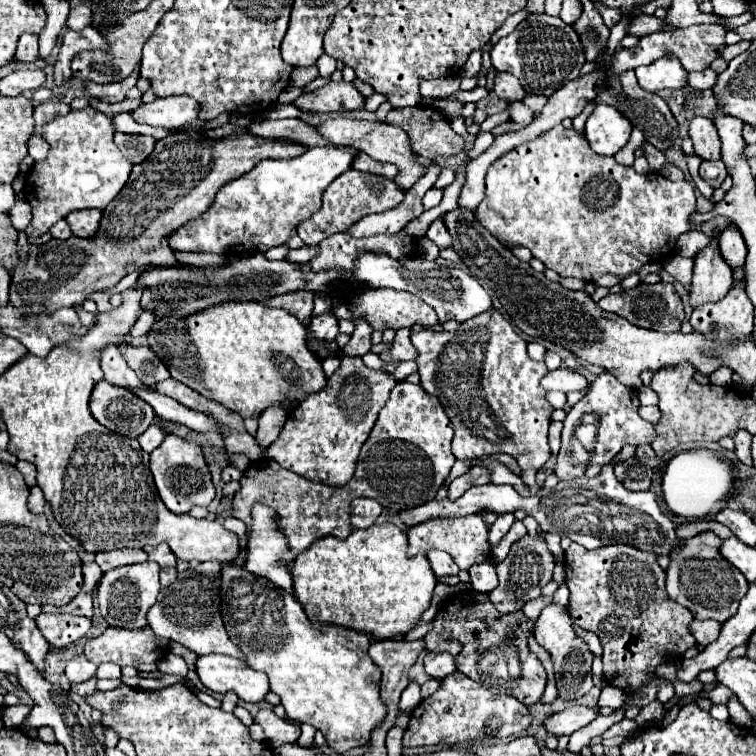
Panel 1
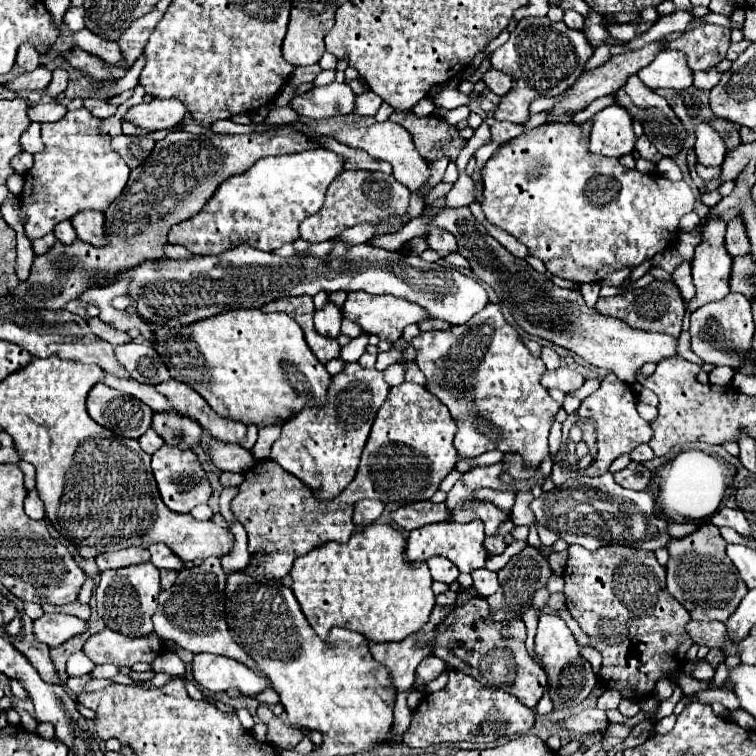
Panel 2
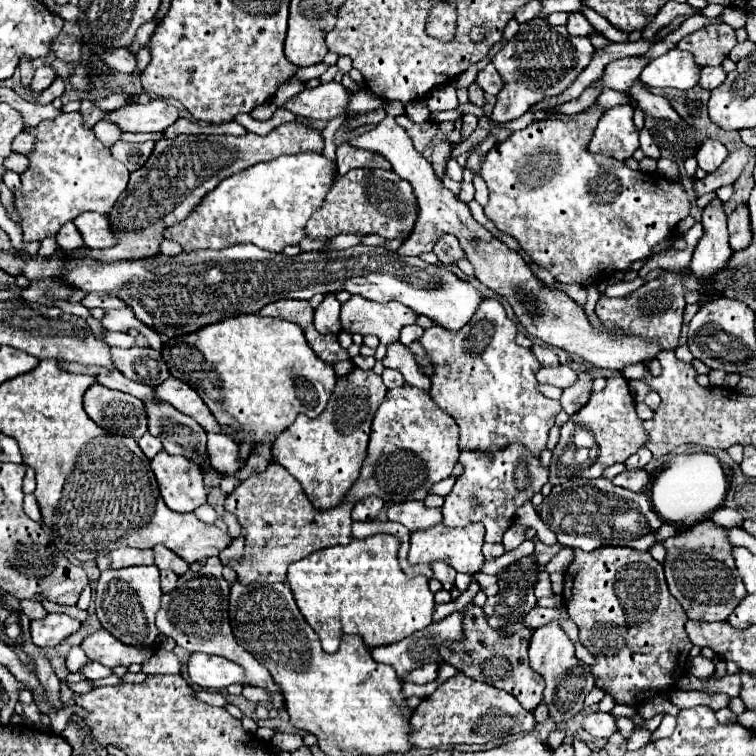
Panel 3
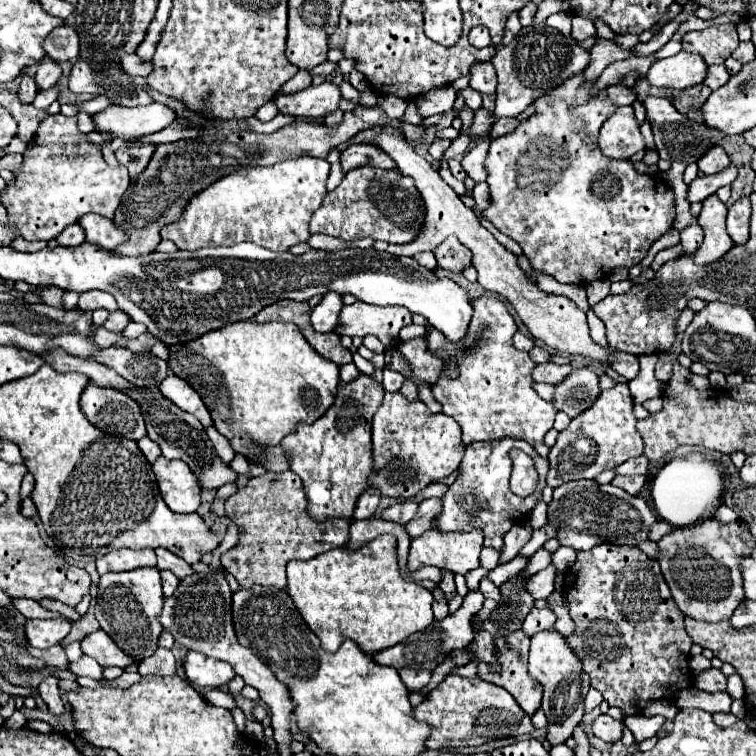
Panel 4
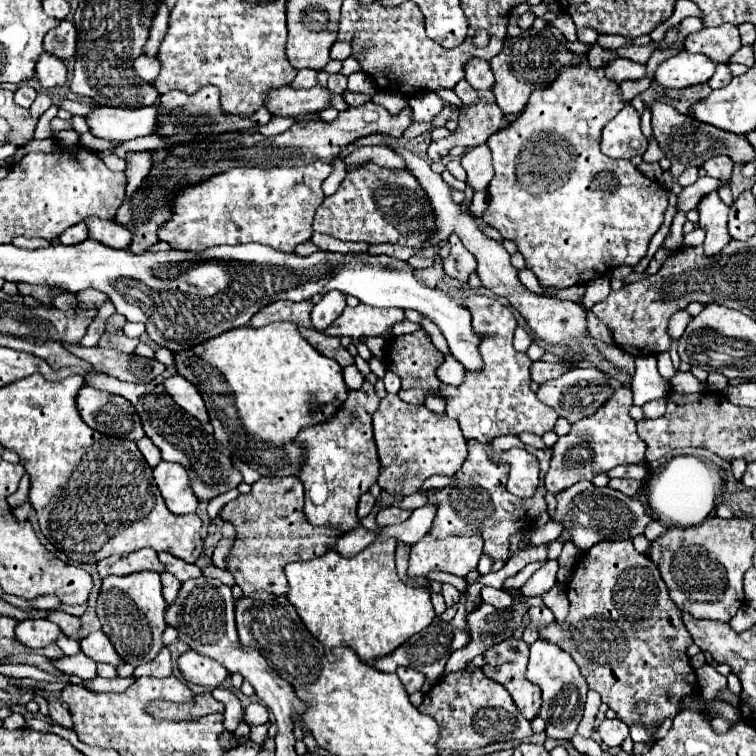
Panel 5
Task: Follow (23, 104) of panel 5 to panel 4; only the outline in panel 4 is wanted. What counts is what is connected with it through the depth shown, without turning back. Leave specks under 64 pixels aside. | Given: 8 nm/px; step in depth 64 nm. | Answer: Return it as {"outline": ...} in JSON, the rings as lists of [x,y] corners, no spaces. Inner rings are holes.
{"outline":[[[24,74],[24,76],[22,76],[20,90],[18,90],[18,100],[20,100],[22,104],[30,104],[30,102],[36,98],[36,94],[38,94],[38,88],[36,88],[34,80],[32,80],[28,74]]]}

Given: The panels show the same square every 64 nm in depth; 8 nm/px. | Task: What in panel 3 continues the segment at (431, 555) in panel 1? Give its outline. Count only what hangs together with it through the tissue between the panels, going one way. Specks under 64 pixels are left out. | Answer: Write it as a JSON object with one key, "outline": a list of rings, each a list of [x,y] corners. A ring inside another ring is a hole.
{"outline":[[[434,562],[432,564],[432,570],[434,570],[434,578],[436,580],[440,580],[442,582],[442,586],[444,586],[444,590],[452,590],[452,586],[454,586],[454,576],[456,576],[456,570],[454,568],[450,568],[448,564],[444,564],[444,562]]]}

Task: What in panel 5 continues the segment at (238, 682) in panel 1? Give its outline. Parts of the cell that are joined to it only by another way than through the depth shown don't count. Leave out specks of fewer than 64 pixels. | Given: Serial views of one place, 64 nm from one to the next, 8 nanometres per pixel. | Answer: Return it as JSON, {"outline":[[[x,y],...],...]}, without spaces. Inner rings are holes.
{"outline":[[[196,650],[184,652],[178,658],[178,668],[186,682],[196,686],[206,686],[206,688],[220,686],[228,676],[228,670],[222,664],[218,664],[208,656],[200,656]]]}

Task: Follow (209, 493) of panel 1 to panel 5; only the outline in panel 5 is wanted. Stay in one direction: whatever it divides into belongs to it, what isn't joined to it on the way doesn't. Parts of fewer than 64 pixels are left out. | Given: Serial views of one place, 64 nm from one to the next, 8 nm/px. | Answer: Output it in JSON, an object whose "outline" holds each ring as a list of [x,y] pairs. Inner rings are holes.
{"outline":[[[160,462],[154,470],[154,480],[158,490],[166,502],[166,508],[172,514],[190,514],[198,508],[198,498],[194,496],[188,474],[180,464],[174,462]]]}

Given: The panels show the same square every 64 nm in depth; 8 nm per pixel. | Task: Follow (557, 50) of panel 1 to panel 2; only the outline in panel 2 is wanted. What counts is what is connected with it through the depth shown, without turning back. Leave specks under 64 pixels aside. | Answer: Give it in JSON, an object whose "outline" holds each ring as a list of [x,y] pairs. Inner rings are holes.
{"outline":[[[524,18],[518,22],[510,40],[492,52],[490,64],[512,76],[512,88],[494,110],[496,120],[522,122],[528,118],[528,106],[538,96],[558,96],[572,86],[584,72],[586,62],[592,58],[594,48],[578,30],[570,30],[564,22],[544,18]]]}

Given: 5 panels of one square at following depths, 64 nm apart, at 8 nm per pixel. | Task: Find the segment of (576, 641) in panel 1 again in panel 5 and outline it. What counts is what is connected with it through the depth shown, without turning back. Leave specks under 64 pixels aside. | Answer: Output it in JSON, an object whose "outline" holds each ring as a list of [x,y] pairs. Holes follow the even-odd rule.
{"outline":[[[536,640],[530,646],[530,660],[528,660],[528,670],[526,678],[540,686],[542,690],[542,708],[540,708],[540,718],[546,722],[546,736],[548,738],[572,738],[576,734],[576,728],[582,720],[584,704],[586,704],[586,680],[580,674],[578,664],[568,656],[564,650],[558,646]]]}

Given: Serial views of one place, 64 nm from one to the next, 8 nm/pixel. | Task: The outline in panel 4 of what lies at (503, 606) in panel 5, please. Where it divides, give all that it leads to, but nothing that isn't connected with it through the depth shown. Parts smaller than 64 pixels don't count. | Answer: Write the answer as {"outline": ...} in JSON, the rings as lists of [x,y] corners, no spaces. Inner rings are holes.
{"outline":[[[482,578],[482,582],[480,582],[480,592],[484,594],[484,598],[492,598],[492,600],[500,602],[500,588],[494,586],[488,578]]]}

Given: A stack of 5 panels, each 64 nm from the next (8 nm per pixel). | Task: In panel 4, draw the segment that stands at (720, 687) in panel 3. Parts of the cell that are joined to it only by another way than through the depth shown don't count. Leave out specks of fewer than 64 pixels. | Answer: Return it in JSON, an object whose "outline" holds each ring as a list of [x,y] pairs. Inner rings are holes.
{"outline":[[[738,674],[728,676],[726,692],[730,694],[730,698],[744,698],[744,684],[742,684],[742,678]]]}

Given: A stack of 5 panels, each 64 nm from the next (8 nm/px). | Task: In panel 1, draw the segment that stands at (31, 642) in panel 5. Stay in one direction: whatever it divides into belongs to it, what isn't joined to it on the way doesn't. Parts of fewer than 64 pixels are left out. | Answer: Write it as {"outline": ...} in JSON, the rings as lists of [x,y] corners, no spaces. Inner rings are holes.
{"outline":[[[40,614],[36,618],[36,626],[42,636],[50,642],[50,646],[64,648],[76,640],[80,640],[90,628],[92,620],[74,616],[74,614]]]}

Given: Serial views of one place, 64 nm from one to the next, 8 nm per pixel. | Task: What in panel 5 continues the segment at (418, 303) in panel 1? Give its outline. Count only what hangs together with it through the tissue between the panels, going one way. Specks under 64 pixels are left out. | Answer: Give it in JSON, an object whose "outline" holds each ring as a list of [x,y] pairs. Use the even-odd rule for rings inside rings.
{"outline":[[[358,304],[354,308],[346,306],[344,312],[324,330],[328,336],[384,336],[384,332],[396,322],[404,320],[404,312],[400,308],[372,308],[366,304]]]}

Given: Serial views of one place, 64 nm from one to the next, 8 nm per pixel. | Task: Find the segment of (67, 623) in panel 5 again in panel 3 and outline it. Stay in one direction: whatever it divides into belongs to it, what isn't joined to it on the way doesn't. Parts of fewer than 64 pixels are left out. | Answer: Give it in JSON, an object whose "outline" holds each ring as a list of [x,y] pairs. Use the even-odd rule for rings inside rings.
{"outline":[[[20,600],[20,610],[30,618],[44,618],[48,612],[44,610],[44,606],[40,602],[34,602],[34,600]]]}

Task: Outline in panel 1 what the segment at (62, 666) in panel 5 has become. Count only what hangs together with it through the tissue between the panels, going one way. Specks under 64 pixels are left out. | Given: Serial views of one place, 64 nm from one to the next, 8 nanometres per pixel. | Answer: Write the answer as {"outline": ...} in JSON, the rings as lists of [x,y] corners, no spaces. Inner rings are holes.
{"outline":[[[100,664],[98,670],[96,670],[96,678],[120,678],[120,666]]]}

